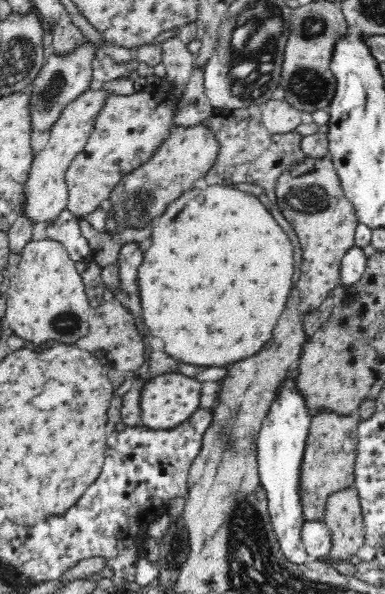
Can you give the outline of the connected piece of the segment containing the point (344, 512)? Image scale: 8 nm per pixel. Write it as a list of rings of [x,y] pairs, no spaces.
[[[353,486],[328,498],[324,522],[331,532],[330,558],[334,562],[350,562],[364,546],[366,536],[359,496]]]

